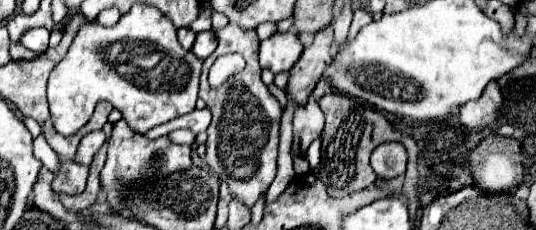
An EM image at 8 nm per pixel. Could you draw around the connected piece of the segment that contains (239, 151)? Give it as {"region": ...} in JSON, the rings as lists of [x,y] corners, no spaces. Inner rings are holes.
{"region":[[[229,23],[227,27],[215,31],[217,35],[217,49],[203,61],[201,73],[201,89],[199,97],[213,113],[213,121],[207,129],[207,153],[205,163],[209,169],[223,181],[227,181],[233,199],[243,201],[247,209],[255,205],[259,197],[263,197],[275,179],[277,173],[277,147],[279,147],[279,125],[281,125],[281,103],[271,95],[267,85],[261,81],[261,67],[259,67],[259,39],[255,31],[241,29],[239,25]],[[229,51],[245,55],[245,71],[235,75],[233,79],[225,81],[217,91],[213,91],[207,83],[207,73],[213,61]]]}

